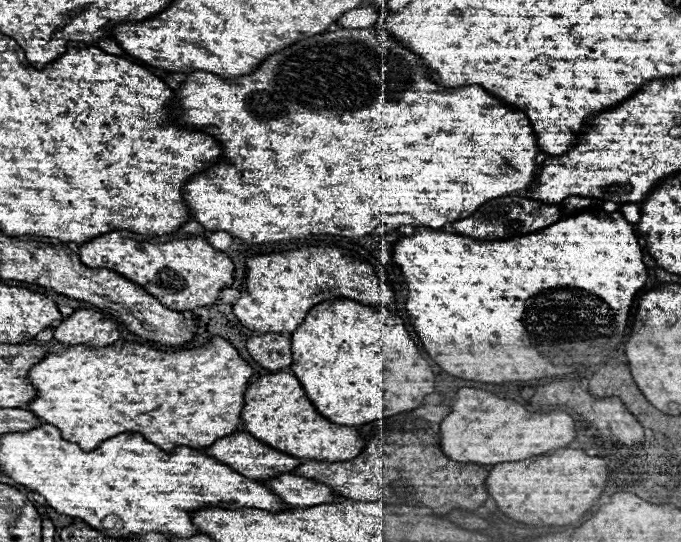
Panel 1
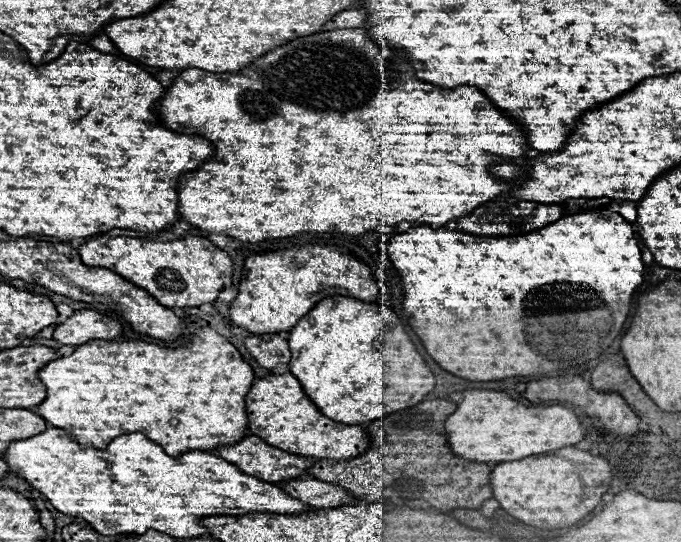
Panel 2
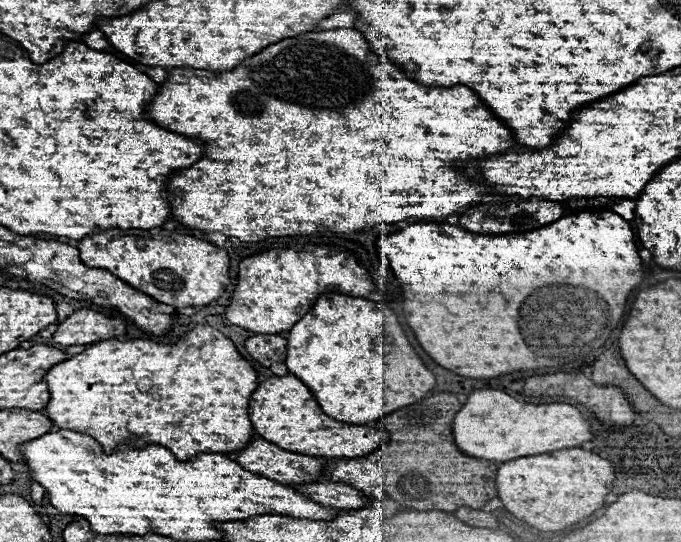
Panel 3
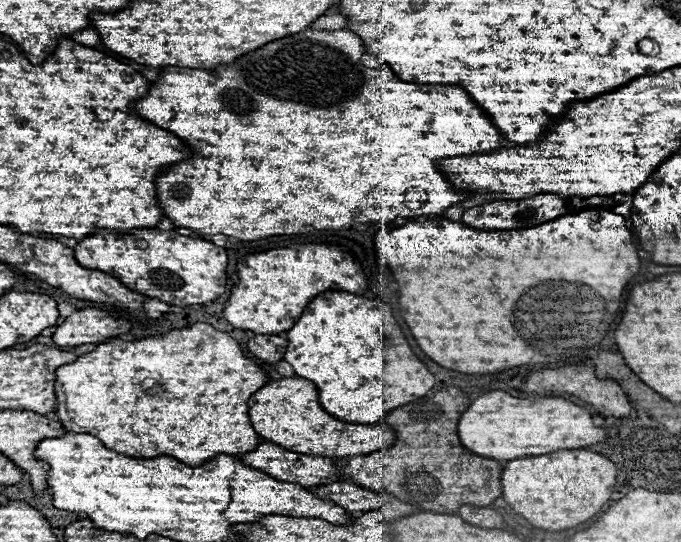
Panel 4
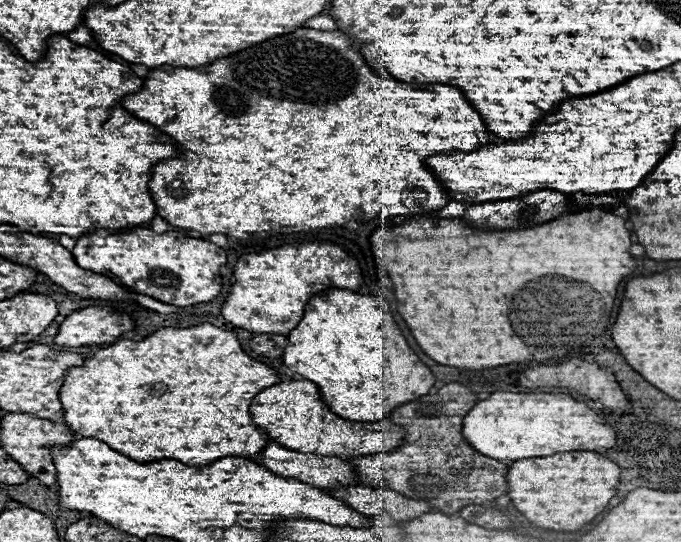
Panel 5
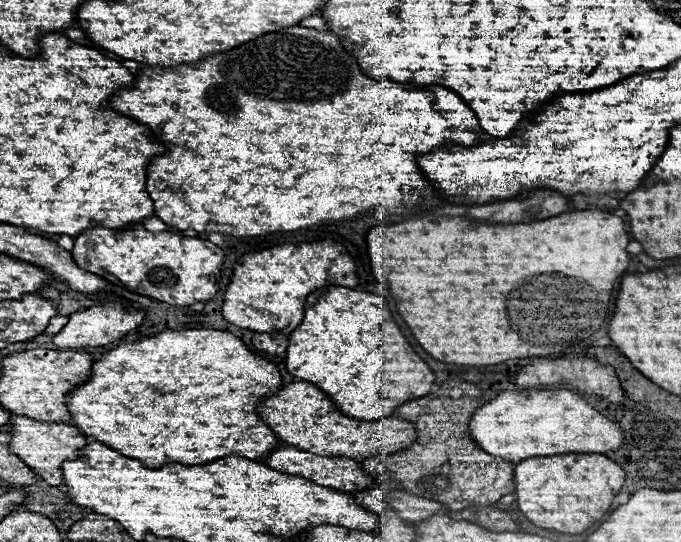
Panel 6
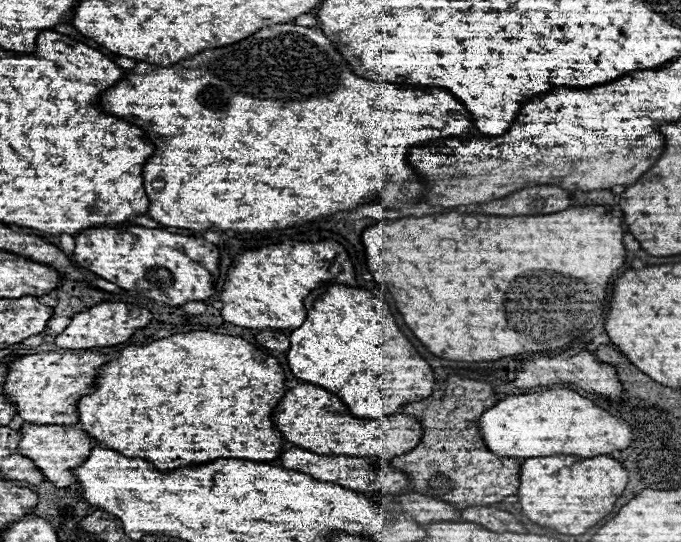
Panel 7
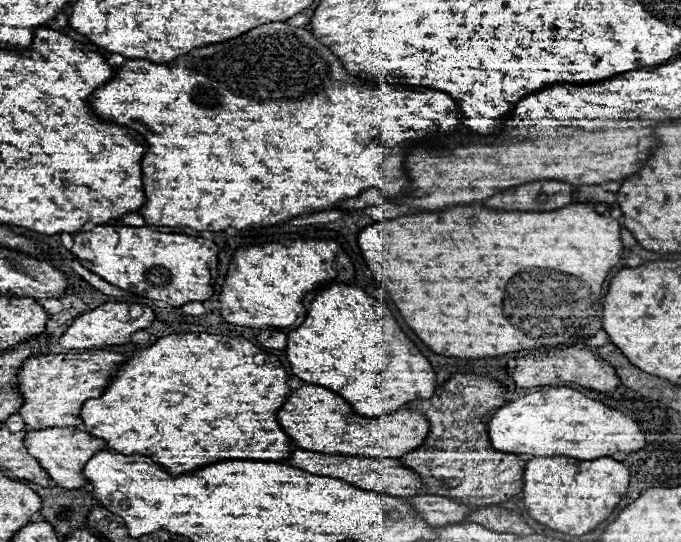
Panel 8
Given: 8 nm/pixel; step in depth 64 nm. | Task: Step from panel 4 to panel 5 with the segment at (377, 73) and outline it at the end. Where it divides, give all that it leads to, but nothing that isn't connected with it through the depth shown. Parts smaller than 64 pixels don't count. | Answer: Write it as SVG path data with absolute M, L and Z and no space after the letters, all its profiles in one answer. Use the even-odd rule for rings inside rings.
M298 28L290 34L274 36L266 42L250 46L238 54L228 58L220 58L212 64L198 68L172 68L160 66L154 68L150 78L144 78L144 86L138 94L130 94L122 100L124 108L134 114L142 122L150 122L160 132L174 138L180 148L178 158L162 160L154 166L150 178L150 192L156 202L158 214L172 226L184 230L196 230L200 234L226 234L238 240L254 240L268 238L272 234L294 234L294 232L310 232L314 228L332 228L342 226L350 220L366 222L373 218L381 220L396 216L422 216L424 212L438 212L450 202L448 190L436 180L436 176L426 166L428 156L436 156L440 152L472 152L482 148L484 144L496 142L496 136L486 128L480 114L472 108L472 104L462 96L462 92L454 86L446 84L406 84L394 80L390 74L374 74L370 66L364 64L360 50L354 46L344 32L322 32L312 28Z

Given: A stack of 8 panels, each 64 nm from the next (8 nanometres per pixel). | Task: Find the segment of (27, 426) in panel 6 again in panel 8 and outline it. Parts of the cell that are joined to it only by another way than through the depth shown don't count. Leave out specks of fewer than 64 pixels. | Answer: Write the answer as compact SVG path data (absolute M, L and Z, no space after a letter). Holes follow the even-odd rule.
M46 428L46 430L28 430L26 432L26 450L32 454L40 466L48 472L48 476L60 486L60 488L80 488L88 480L82 474L84 464L94 456L96 452L104 450L106 442L100 438L94 438L88 432L82 432L80 428Z

